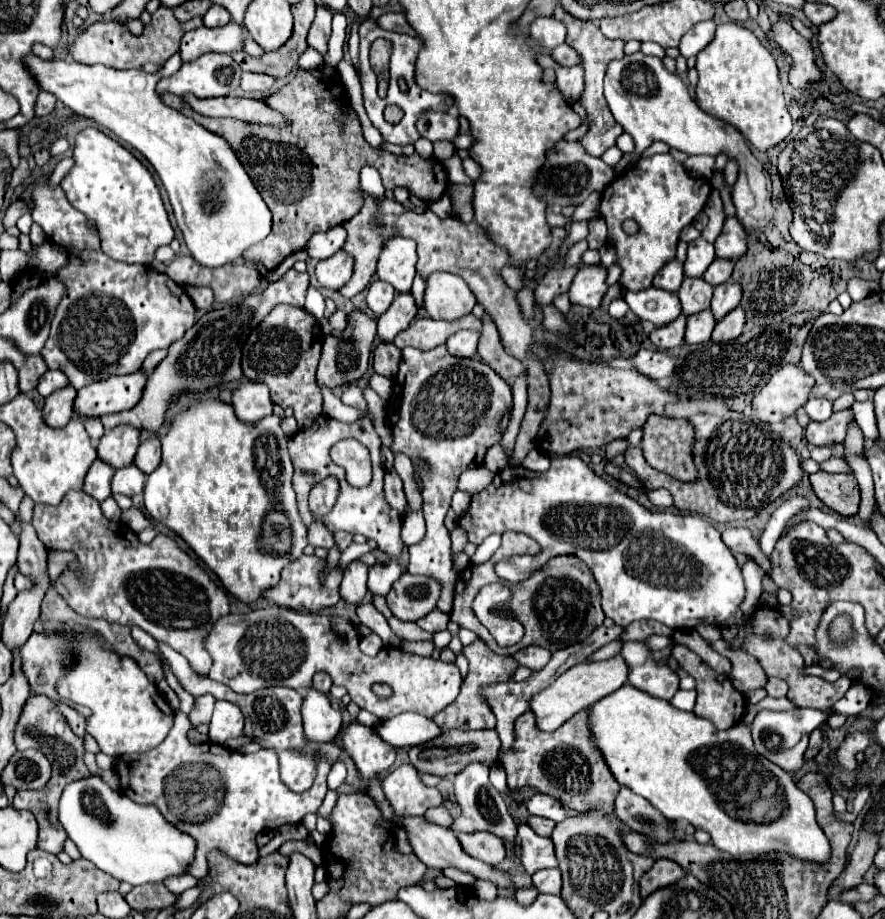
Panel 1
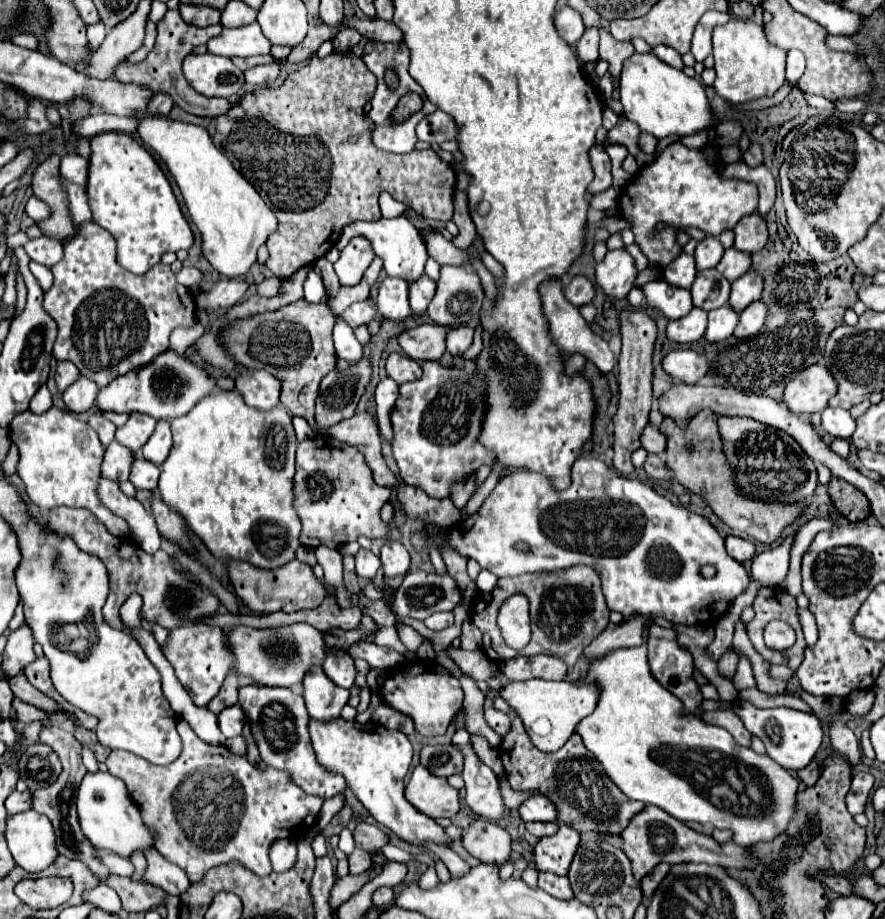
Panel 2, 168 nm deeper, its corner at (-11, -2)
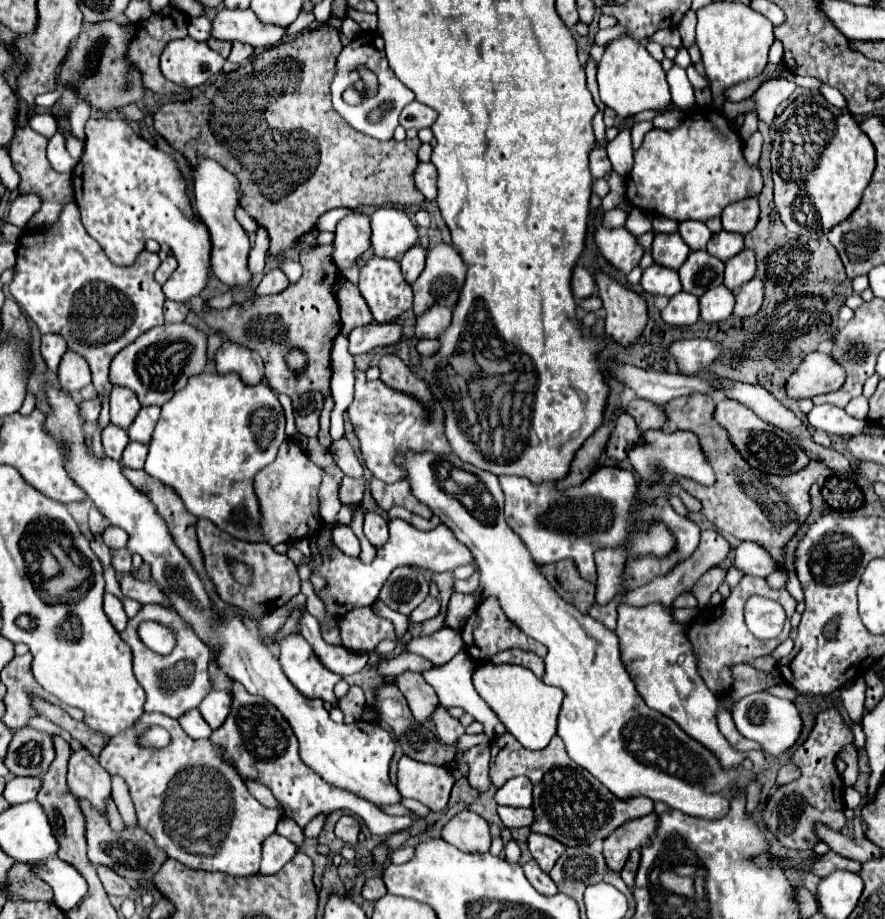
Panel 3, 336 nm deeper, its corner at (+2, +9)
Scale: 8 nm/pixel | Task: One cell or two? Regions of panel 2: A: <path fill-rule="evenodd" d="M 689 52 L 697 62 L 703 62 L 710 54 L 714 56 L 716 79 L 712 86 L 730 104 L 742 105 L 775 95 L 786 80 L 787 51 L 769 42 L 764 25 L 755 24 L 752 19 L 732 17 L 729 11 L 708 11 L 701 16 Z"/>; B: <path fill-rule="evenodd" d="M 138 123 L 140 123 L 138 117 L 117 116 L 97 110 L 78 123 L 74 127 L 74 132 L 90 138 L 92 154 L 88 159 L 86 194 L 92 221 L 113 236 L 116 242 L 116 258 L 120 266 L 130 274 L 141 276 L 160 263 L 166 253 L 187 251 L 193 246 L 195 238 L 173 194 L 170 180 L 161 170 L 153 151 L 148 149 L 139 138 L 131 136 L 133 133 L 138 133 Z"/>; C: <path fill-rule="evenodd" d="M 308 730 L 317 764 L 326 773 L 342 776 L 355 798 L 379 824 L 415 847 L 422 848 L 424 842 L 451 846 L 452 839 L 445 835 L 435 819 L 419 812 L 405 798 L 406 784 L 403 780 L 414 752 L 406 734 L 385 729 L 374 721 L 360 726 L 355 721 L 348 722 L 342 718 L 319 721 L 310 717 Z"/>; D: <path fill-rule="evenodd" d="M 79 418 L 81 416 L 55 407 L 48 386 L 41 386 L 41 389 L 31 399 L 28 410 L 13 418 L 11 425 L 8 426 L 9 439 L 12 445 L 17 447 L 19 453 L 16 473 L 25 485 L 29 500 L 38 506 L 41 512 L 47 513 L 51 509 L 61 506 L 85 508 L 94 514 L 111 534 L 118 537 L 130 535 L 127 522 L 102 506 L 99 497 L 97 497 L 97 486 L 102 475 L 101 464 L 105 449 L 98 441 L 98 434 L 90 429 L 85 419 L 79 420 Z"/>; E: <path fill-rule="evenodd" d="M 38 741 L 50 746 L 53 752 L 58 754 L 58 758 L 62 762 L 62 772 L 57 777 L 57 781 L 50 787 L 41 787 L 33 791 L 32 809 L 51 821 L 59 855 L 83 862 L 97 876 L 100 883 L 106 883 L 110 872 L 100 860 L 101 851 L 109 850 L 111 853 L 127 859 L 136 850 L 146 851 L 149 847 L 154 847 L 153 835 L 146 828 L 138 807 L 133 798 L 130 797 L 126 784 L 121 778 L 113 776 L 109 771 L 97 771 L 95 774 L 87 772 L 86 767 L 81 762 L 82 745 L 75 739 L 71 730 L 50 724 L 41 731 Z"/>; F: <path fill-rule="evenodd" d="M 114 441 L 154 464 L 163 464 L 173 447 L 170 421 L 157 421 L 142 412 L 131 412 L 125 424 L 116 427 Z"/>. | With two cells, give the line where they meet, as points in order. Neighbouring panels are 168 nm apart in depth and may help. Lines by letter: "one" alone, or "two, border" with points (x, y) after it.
A: two, border (731, 17), (724, 23), (718, 24), (712, 30), (712, 53)
B: two, border (130, 135), (123, 131), (109, 130), (97, 133), (90, 139)
C: one
D: two, border (53, 404), (49, 409), (40, 414), (28, 409)
E: two, border (87, 772), (77, 786), (75, 808), (81, 831), (100, 852)
F: two, border (157, 421), (154, 430), (140, 448), (139, 453)

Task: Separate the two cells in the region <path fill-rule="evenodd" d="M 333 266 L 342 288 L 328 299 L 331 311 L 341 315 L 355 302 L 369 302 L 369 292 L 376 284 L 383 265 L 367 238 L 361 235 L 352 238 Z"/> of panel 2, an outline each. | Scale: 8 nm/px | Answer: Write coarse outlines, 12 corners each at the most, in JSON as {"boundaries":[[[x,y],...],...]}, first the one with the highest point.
{"boundaries":[[[357,235],[333,263],[342,288],[358,284],[376,255]],[[375,257],[358,284],[340,288],[328,299],[331,311],[341,315],[346,308],[362,300],[369,292],[382,269]]]}

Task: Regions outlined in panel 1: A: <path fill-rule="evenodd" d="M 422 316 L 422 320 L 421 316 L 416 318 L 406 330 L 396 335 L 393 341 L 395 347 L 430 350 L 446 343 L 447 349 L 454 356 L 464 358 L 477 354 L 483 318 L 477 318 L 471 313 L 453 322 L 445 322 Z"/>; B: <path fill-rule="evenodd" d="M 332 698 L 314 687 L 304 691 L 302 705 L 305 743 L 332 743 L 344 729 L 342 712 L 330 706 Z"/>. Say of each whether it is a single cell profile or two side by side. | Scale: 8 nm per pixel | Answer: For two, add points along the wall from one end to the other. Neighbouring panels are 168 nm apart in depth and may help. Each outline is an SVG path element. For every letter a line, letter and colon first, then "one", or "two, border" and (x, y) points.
A: two, border (478, 333), (470, 329), (459, 329), (444, 342)
B: one

